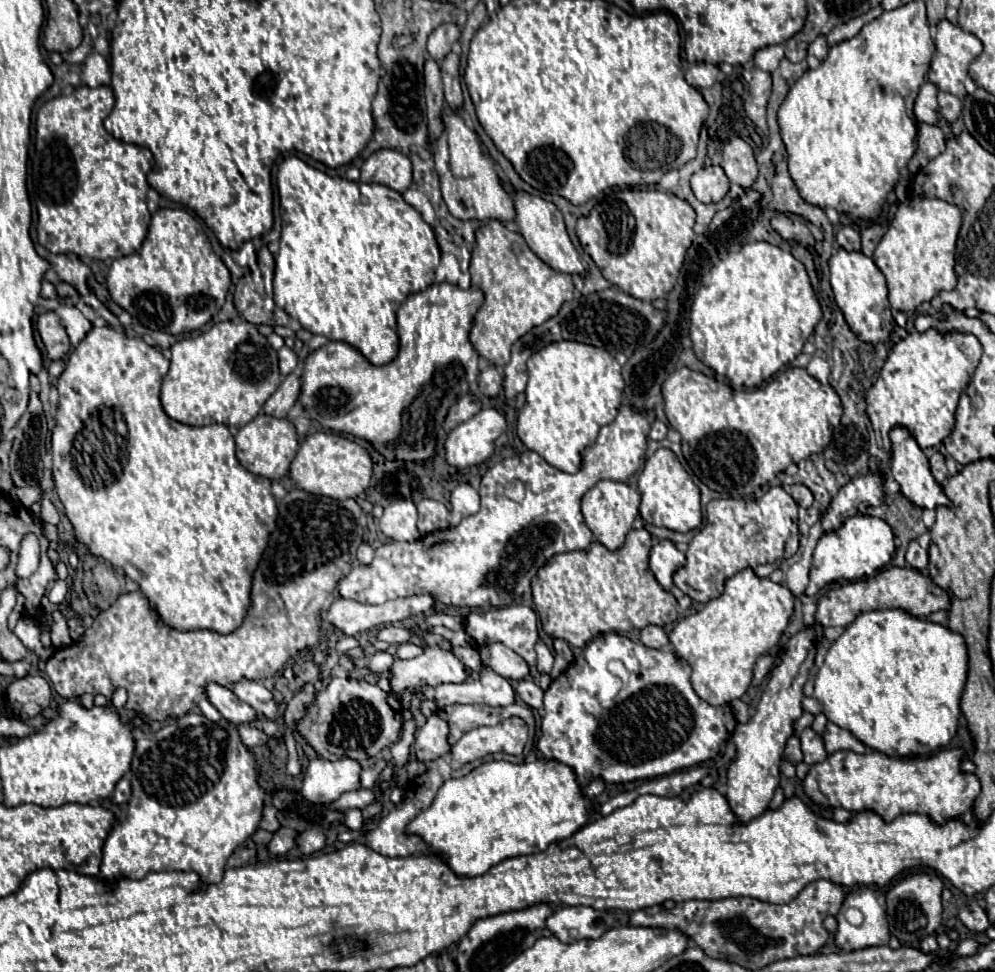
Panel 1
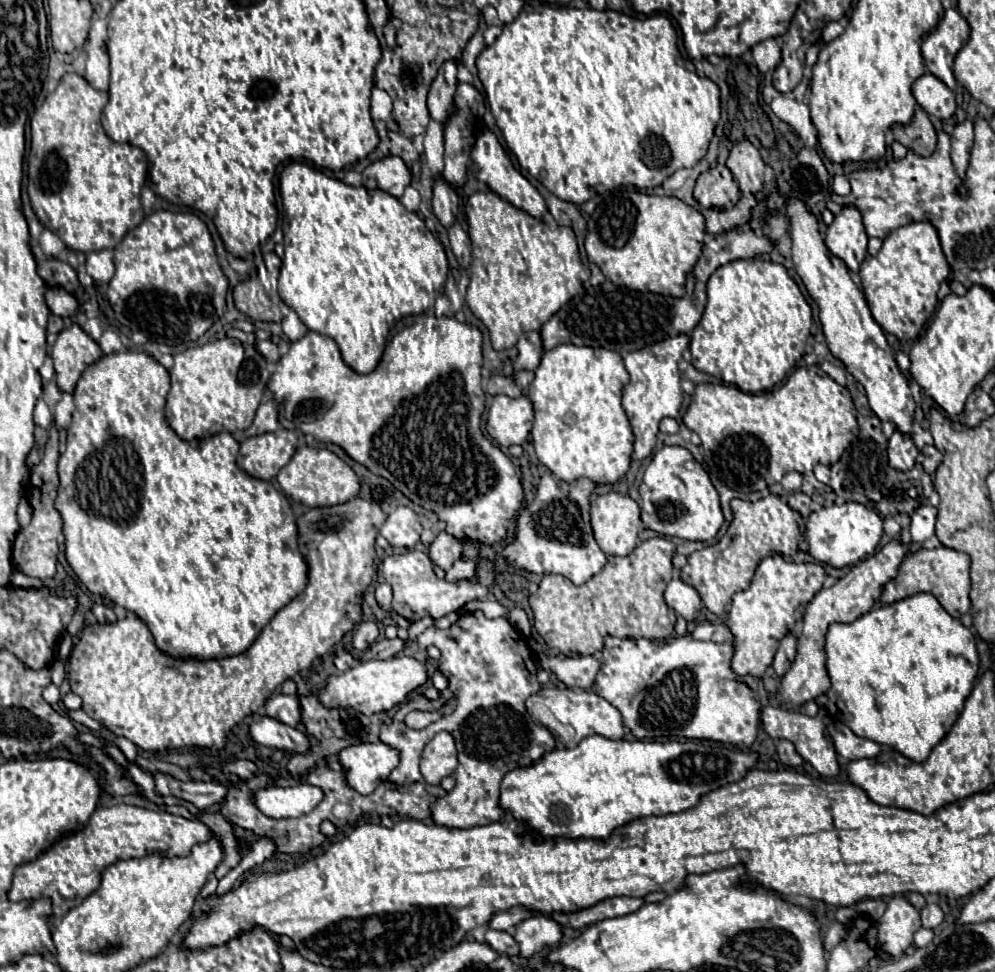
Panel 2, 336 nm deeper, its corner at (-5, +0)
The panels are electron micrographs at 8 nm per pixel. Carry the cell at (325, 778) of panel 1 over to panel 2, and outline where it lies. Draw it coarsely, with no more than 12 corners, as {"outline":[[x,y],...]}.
{"outline":[[383,741],[341,751],[347,783],[367,795],[399,765]]}

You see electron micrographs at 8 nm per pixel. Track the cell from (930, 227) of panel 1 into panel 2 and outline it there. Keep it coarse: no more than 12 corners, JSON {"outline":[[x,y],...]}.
{"outline":[[931,223],[895,229],[859,267],[873,317],[921,335],[951,273]]}

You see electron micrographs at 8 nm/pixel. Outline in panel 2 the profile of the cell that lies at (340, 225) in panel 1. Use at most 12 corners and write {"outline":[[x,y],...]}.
{"outline":[[289,163],[279,295],[371,373],[449,264],[399,199]]}

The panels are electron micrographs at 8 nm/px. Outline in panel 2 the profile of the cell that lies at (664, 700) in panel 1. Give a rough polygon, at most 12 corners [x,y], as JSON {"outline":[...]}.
{"outline":[[607,637],[597,693],[637,739],[751,747],[733,645]]}

